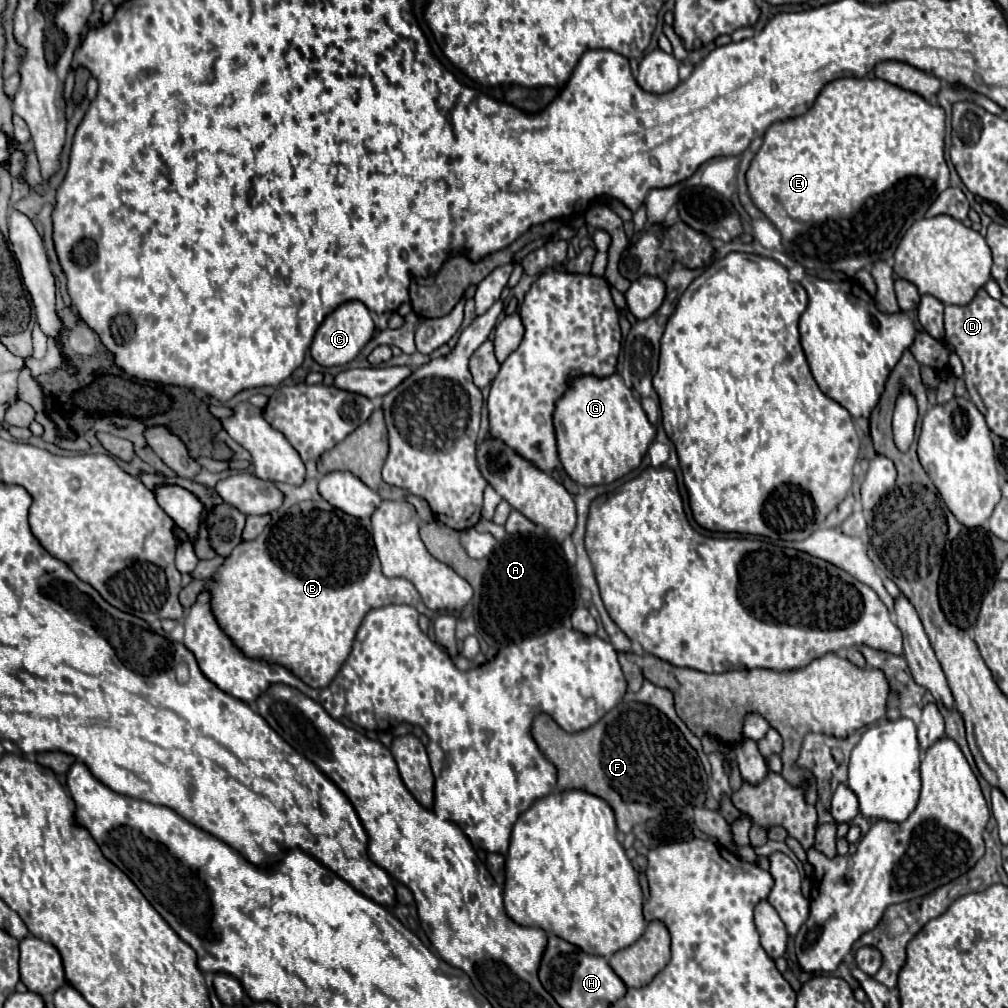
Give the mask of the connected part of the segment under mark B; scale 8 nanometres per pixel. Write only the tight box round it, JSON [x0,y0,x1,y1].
[179,500,421,688]

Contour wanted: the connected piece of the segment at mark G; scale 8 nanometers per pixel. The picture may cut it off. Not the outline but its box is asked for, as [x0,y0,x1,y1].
[553,374,655,488]

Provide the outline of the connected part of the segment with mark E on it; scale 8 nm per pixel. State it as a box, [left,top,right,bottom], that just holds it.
[745,78,949,276]

